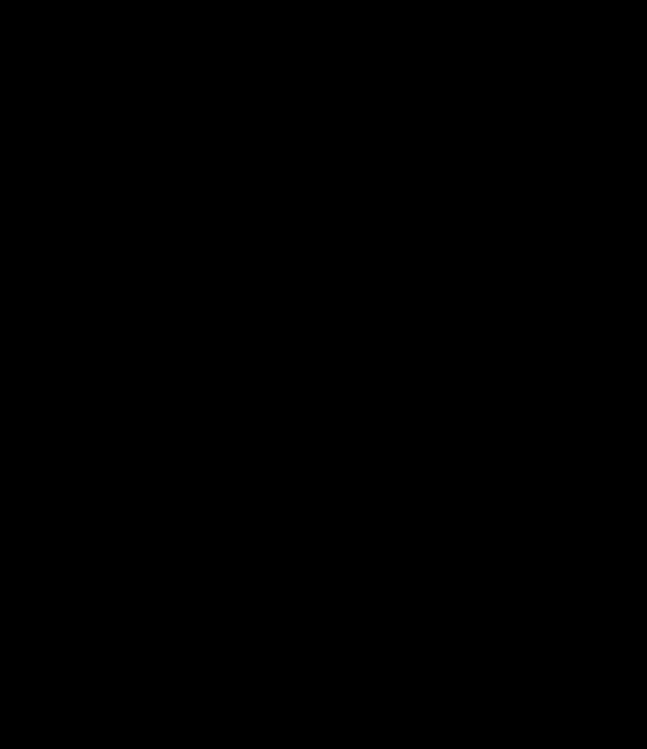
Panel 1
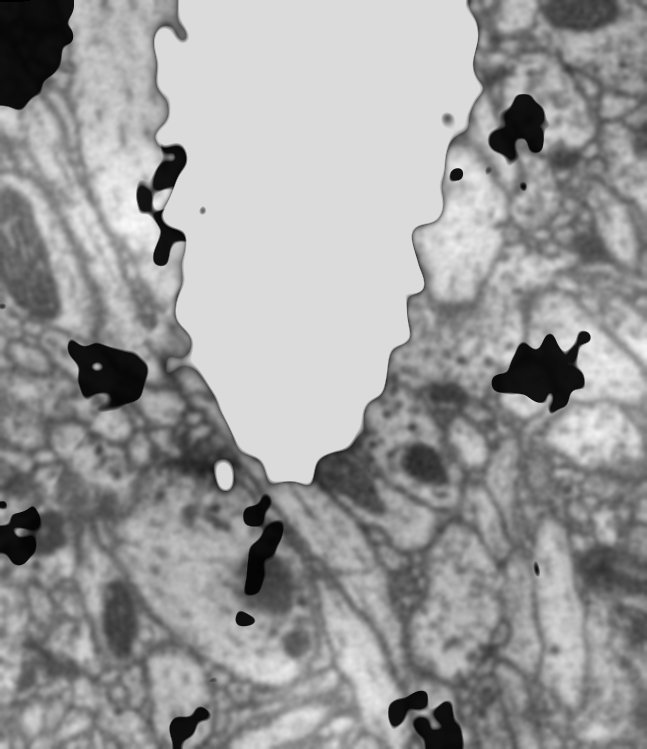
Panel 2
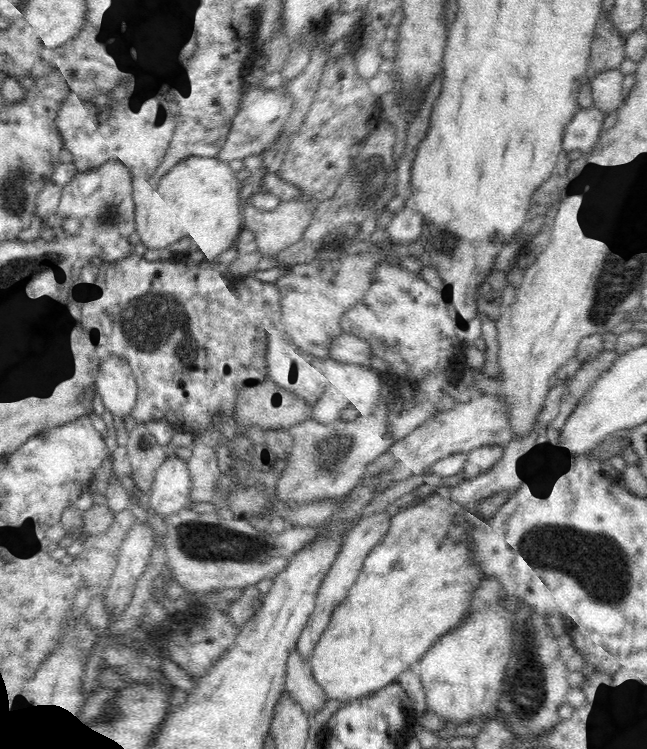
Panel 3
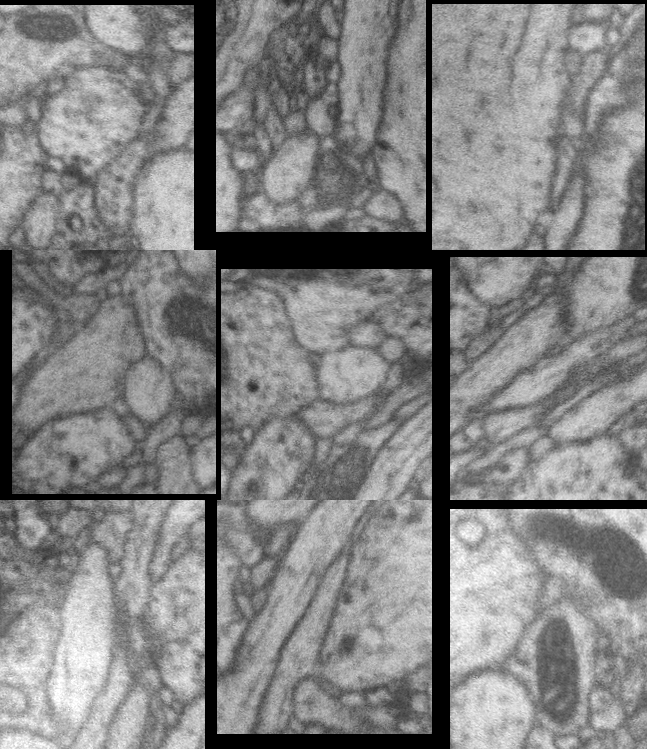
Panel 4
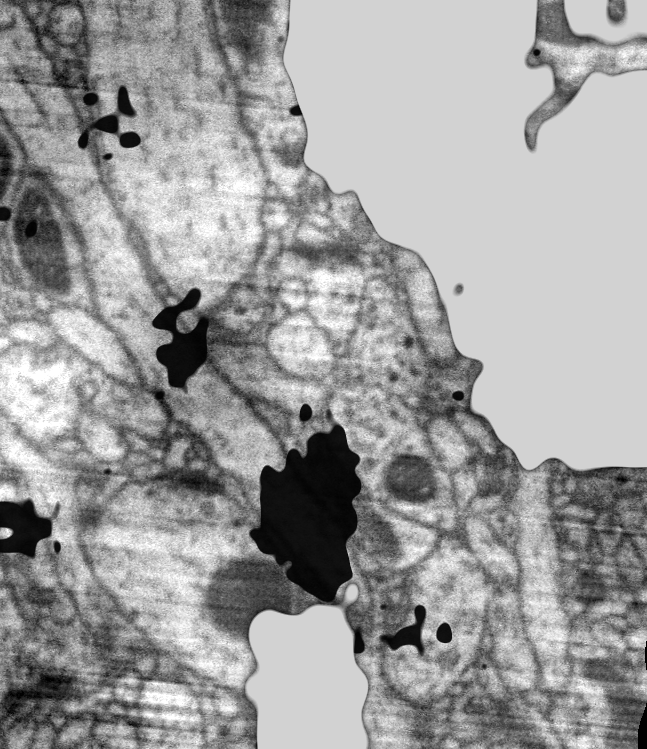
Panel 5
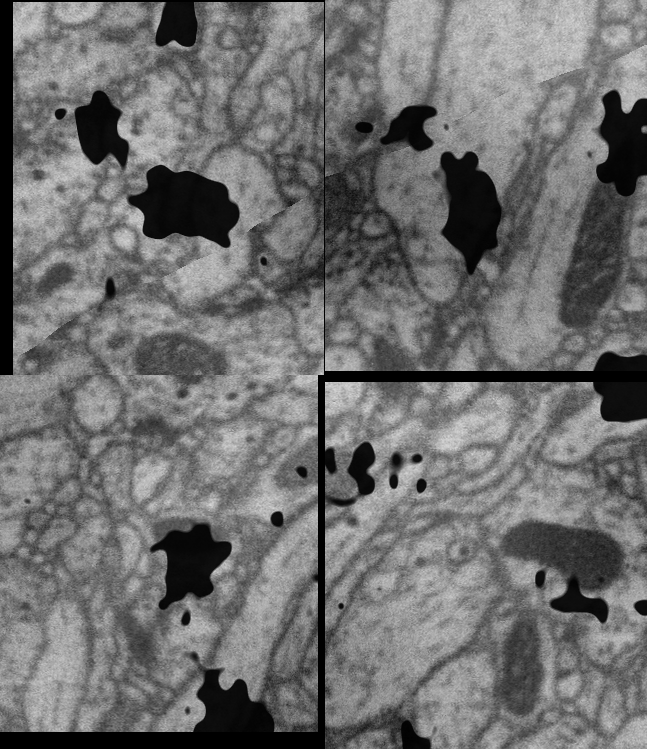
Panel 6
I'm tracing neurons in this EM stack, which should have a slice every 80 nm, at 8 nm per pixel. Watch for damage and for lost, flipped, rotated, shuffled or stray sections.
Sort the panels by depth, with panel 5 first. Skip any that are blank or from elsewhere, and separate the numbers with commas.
5, 2, 4, 6, 3

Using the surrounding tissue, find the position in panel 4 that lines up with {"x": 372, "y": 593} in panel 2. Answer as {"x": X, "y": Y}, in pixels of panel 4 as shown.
{"x": 286, "y": 596}

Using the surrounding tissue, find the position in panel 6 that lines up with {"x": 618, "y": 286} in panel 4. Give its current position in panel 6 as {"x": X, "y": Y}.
{"x": 543, "y": 307}

